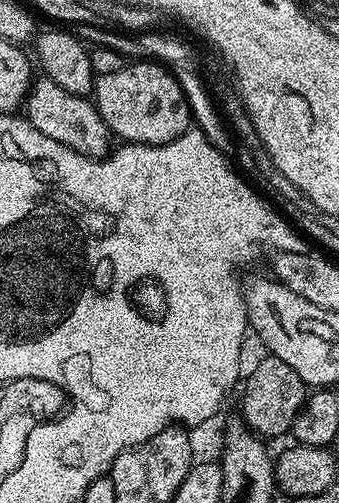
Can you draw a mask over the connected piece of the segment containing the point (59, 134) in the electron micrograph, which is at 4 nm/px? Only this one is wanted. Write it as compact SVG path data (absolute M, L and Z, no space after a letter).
M38 78L32 82L31 90L25 102L26 120L43 135L54 139L57 143L67 145L86 157L107 156L113 145L111 128L101 119L94 100L86 96L65 91L65 87L53 82L49 78Z

